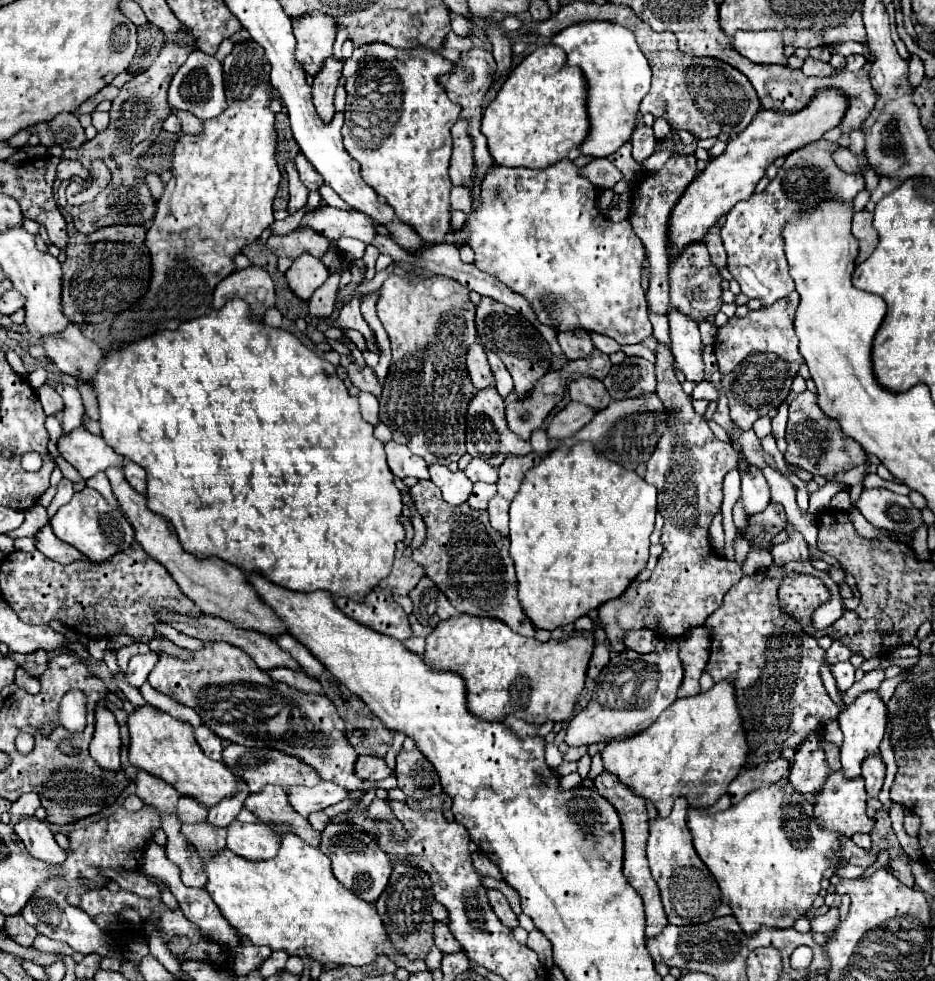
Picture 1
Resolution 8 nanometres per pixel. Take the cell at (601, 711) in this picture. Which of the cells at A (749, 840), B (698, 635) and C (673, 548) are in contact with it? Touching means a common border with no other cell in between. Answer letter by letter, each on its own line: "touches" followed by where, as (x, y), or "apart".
A: apart
B: touches (682, 666)
C: touches (672, 638)

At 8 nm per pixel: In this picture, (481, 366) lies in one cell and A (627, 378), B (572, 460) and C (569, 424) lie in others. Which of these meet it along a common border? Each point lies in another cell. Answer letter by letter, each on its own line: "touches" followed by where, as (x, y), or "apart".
A: apart
B: apart
C: apart

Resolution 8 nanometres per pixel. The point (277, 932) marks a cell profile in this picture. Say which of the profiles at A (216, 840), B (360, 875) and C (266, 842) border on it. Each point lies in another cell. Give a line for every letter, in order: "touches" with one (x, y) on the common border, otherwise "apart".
A: touches (215, 854)
B: touches (340, 882)
C: touches (257, 860)

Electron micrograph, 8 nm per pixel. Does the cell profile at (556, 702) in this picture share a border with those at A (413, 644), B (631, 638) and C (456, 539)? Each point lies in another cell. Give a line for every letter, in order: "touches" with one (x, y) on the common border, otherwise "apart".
A: touches (424, 647)
B: apart
C: touches (498, 620)

